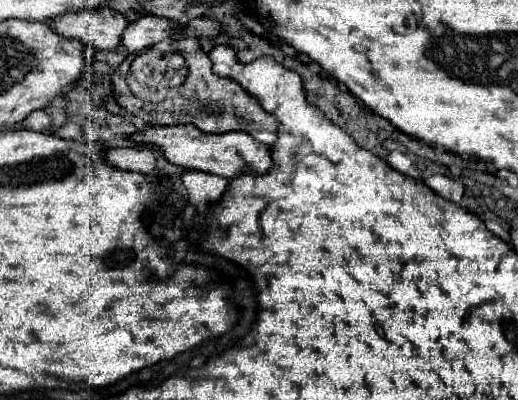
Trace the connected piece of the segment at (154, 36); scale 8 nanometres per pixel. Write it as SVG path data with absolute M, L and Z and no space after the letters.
M142 16L126 26L122 34L122 46L126 52L140 52L174 34L178 34L174 22L158 16Z

